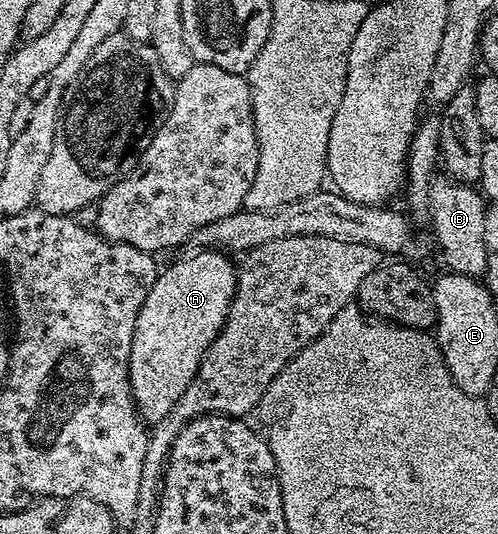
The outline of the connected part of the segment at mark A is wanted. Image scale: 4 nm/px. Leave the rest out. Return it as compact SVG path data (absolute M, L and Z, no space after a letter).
M197 252L152 277L145 299L141 301L141 309L137 312L129 355L129 395L138 417L146 425L159 425L173 415L184 392L191 386L205 352L225 325L236 289L237 268L221 252Z

